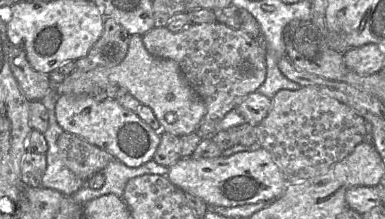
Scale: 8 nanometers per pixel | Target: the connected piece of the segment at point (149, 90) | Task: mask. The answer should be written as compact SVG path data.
M140 34L130 36L127 55L119 65L98 67L90 71L75 70L57 84L56 91L59 96L70 94L94 97L95 89L107 85L126 88L142 105L153 110L163 131L179 137L196 132L206 112L203 100L189 85L179 65L174 60L152 56L145 48Z

